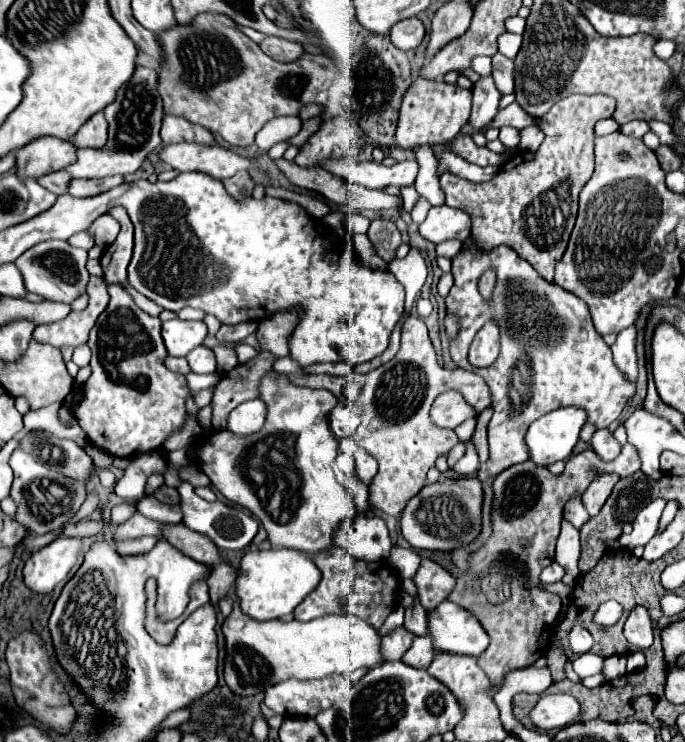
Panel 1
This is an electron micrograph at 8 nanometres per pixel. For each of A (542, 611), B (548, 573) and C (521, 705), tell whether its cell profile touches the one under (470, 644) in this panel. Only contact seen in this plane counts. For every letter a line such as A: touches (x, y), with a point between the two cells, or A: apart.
A: touches (478, 622)
B: apart
C: apart

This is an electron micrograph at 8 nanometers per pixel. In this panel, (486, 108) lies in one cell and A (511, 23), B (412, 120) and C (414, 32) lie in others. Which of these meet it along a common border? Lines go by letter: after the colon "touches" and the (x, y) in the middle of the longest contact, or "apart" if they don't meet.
A: apart
B: touches (471, 105)
C: apart

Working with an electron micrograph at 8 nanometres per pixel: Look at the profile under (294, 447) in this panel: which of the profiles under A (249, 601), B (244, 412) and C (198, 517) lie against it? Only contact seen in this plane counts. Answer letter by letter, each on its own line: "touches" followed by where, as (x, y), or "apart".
A: touches (291, 548)
B: touches (256, 431)
C: touches (256, 518)

